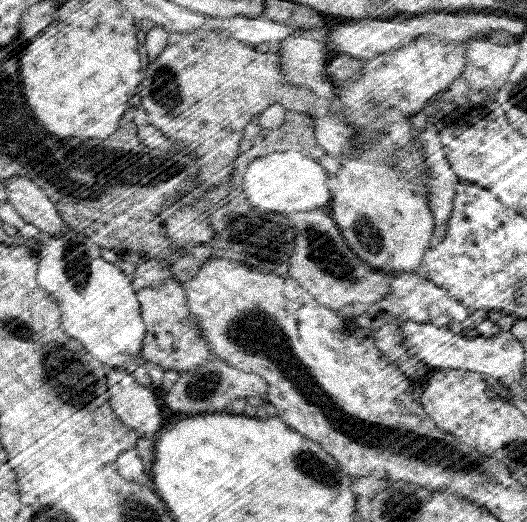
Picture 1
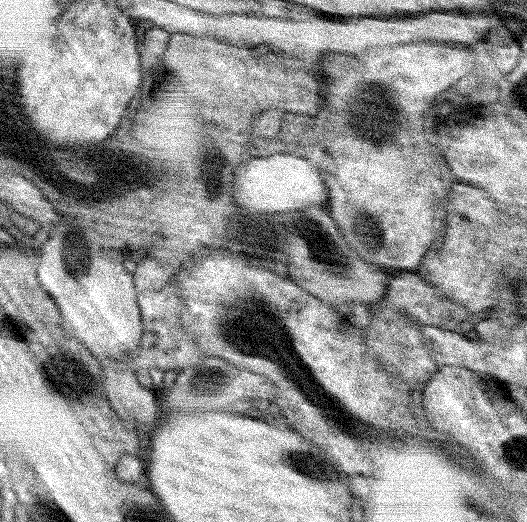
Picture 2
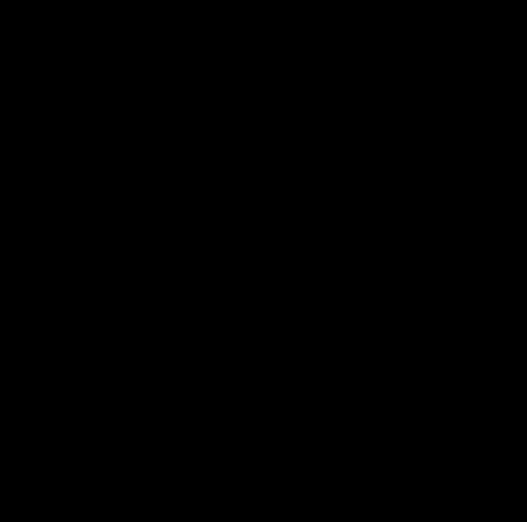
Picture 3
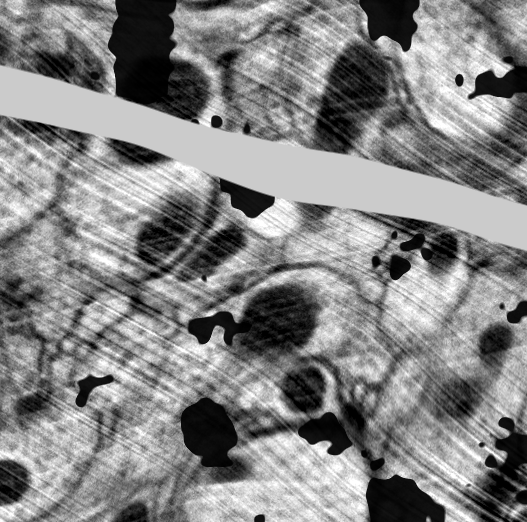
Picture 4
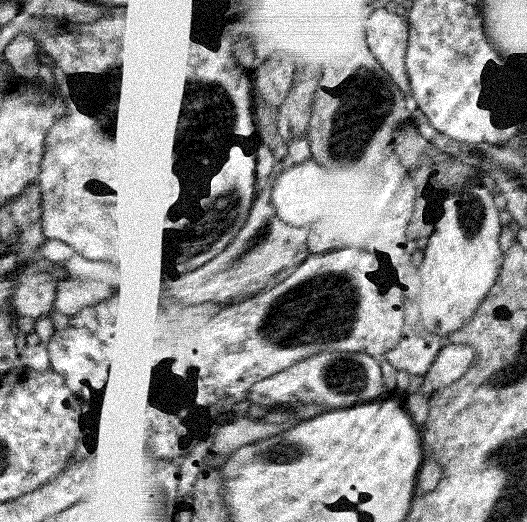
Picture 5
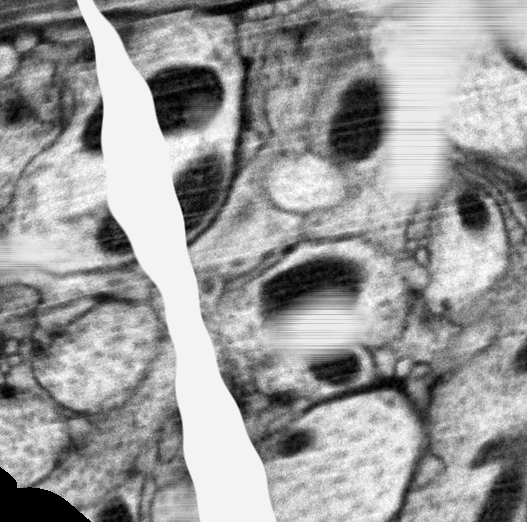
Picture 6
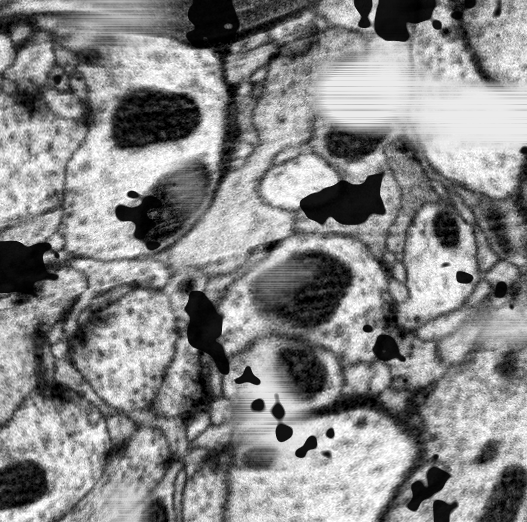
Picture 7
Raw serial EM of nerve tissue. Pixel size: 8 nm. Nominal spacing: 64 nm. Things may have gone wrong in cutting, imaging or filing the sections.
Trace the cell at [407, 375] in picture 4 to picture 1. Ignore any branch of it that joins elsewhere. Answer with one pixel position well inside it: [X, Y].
[137, 407]

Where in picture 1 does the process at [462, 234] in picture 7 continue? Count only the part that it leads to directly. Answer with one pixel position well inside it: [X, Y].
[95, 302]

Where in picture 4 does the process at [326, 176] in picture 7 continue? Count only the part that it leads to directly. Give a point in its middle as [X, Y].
[272, 215]

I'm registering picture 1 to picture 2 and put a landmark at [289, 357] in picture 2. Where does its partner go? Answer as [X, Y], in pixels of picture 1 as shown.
[289, 357]

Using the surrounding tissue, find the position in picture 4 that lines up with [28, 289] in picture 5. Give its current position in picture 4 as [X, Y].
[48, 314]

